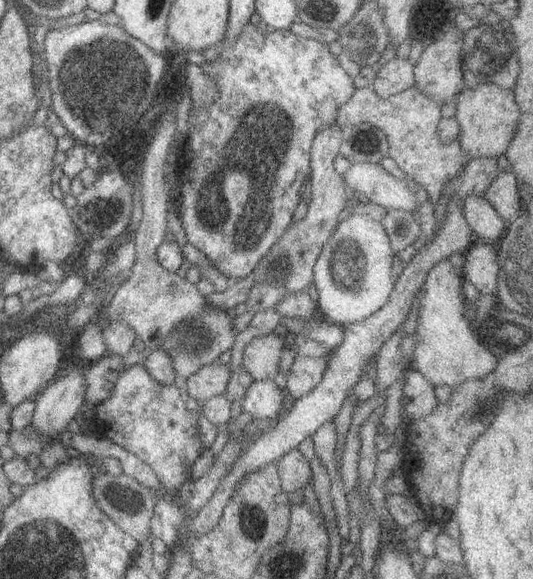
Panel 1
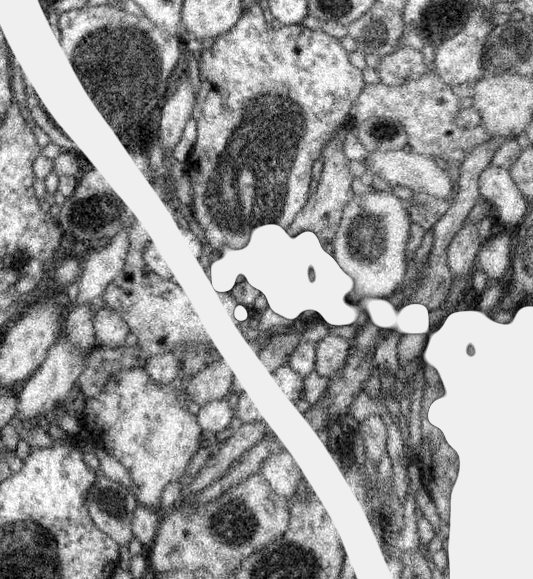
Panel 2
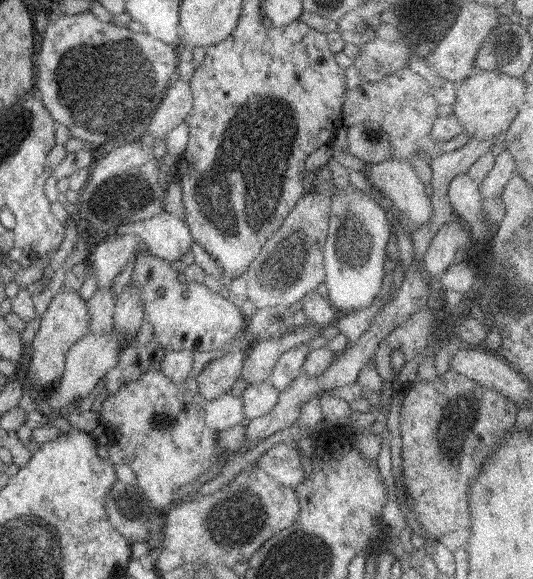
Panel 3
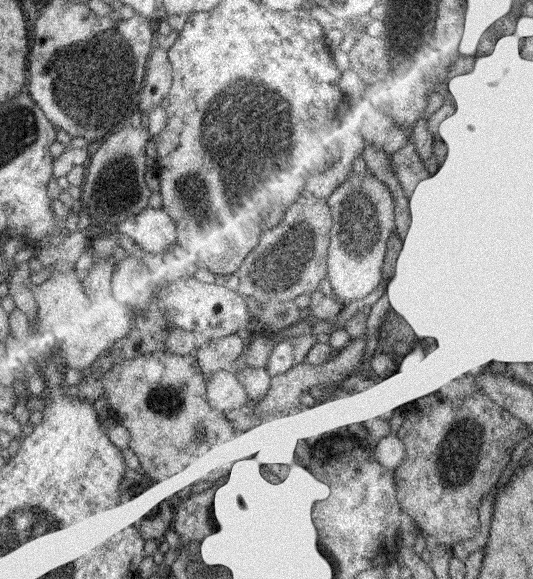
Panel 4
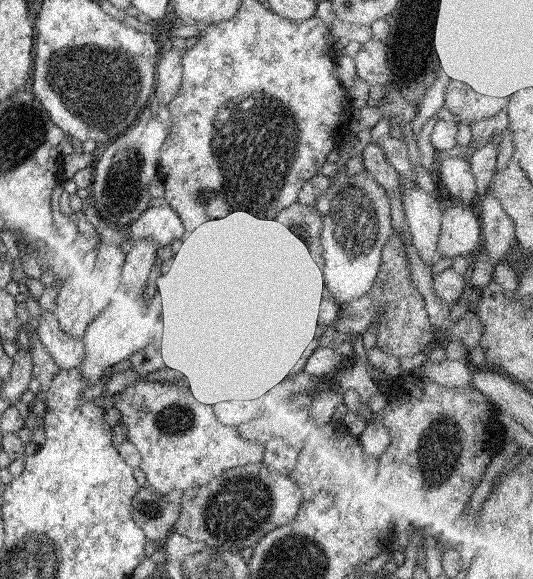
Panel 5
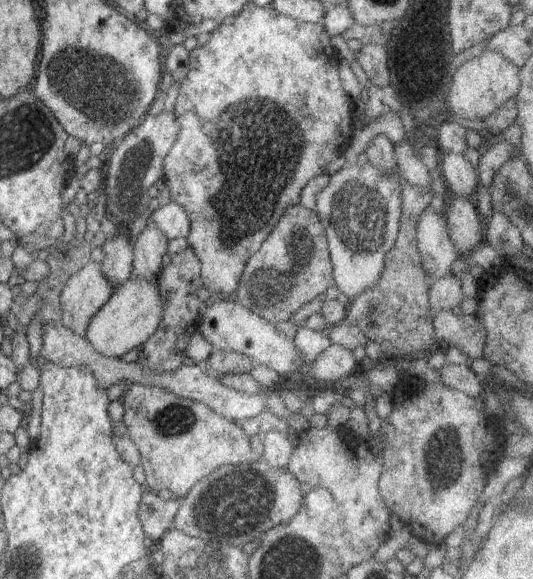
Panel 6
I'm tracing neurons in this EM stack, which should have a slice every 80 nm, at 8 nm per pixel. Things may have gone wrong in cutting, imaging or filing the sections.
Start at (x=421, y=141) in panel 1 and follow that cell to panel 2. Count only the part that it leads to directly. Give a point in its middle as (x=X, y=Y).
(x=426, y=106)

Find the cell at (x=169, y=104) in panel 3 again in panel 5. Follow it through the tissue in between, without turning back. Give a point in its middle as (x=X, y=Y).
(x=170, y=72)

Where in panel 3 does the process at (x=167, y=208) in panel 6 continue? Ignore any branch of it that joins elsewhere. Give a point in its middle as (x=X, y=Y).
(x=168, y=238)

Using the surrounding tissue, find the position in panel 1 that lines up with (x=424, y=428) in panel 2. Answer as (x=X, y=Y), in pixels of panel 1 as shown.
(x=406, y=436)

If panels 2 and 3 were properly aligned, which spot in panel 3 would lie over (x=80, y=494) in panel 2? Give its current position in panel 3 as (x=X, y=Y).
(x=87, y=491)

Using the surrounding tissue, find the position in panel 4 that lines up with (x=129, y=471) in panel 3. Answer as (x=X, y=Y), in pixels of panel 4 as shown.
(x=130, y=453)

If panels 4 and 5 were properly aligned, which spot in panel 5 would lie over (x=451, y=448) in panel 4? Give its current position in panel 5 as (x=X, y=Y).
(x=435, y=434)

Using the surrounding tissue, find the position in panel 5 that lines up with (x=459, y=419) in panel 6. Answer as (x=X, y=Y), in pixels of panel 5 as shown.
(x=455, y=416)

